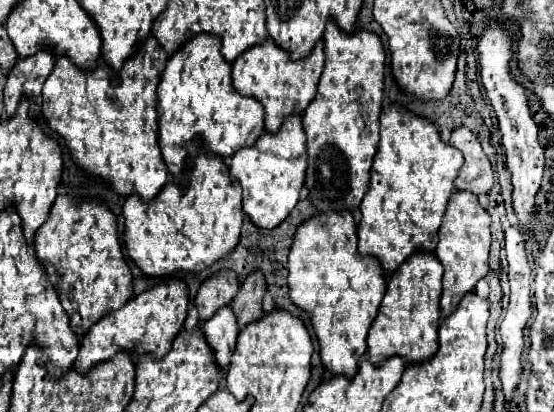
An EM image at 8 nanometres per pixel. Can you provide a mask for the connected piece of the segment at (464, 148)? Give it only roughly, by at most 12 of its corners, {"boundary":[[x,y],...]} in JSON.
{"boundary":[[452,131],[448,145],[464,155],[454,181],[474,195],[492,189],[494,171],[476,135]]}

